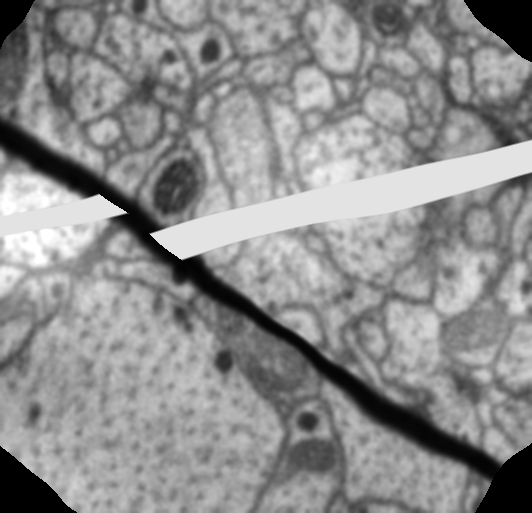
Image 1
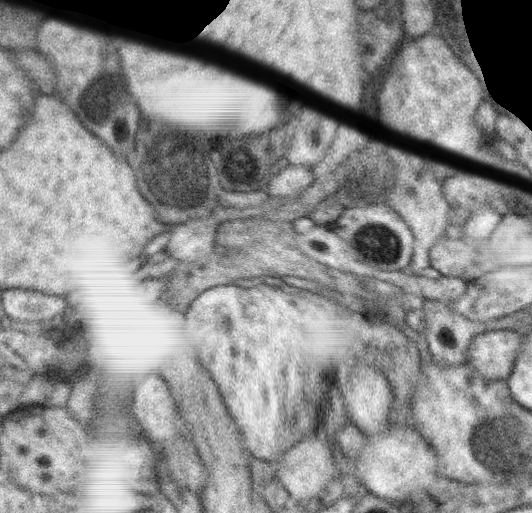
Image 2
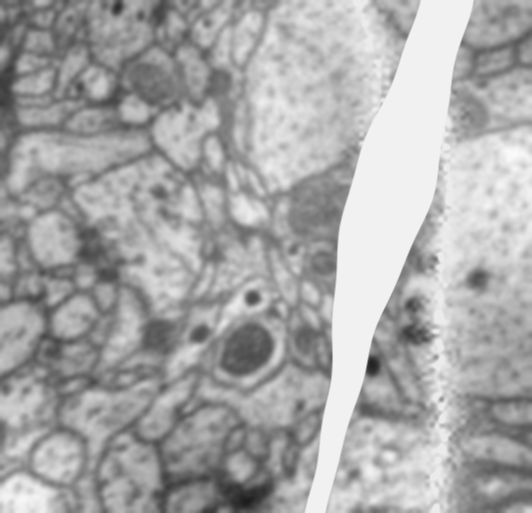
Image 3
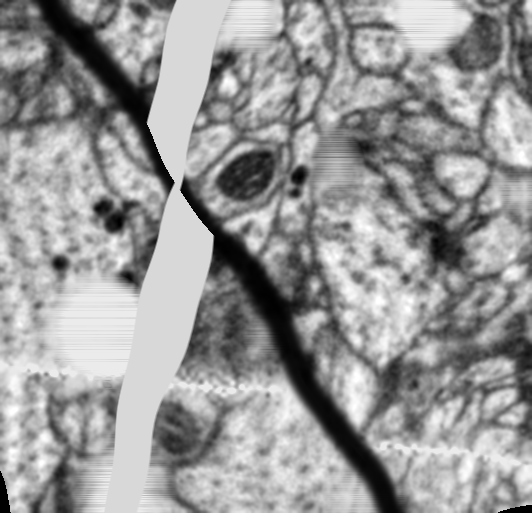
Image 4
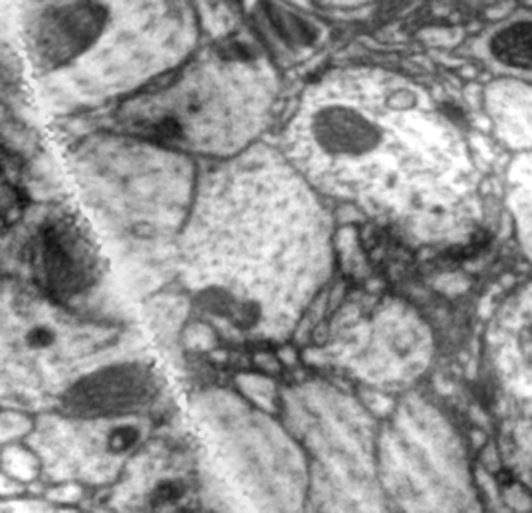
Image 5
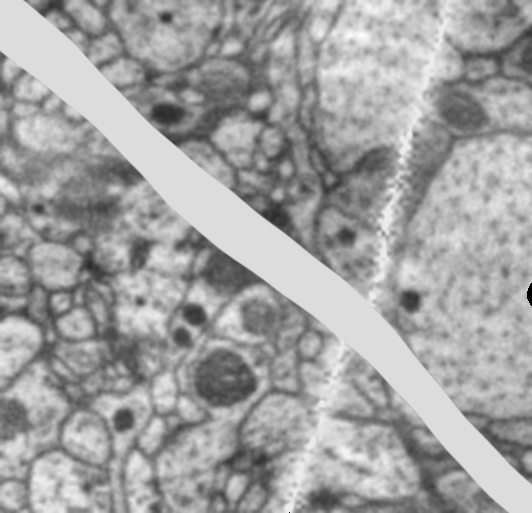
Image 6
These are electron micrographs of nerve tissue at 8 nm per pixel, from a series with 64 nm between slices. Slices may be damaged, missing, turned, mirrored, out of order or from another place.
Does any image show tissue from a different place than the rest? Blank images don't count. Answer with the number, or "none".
5

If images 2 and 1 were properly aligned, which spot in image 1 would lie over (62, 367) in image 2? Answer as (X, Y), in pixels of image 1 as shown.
(455, 386)

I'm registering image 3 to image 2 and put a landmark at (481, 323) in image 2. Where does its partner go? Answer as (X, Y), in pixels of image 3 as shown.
(94, 454)

